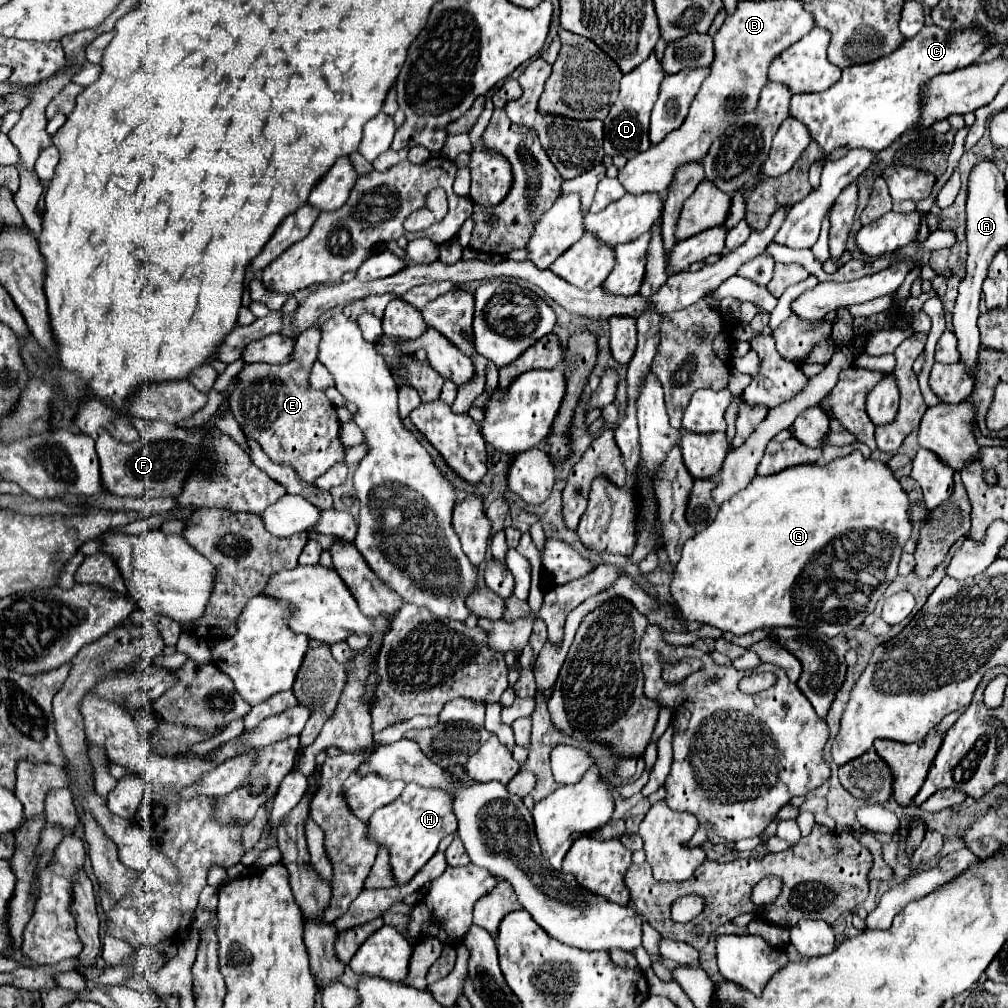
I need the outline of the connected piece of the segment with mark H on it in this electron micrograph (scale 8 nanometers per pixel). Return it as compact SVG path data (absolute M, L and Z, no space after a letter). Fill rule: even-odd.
M408 783L404 793L384 809L378 809L370 817L370 835L376 843L382 843L390 849L390 865L394 869L398 885L408 883L416 871L436 853L438 843L458 829L458 819L452 811L454 797L436 787L420 787L418 783Z

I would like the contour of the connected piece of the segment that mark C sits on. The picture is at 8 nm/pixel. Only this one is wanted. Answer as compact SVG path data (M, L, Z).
M938 25L922 27L918 35L906 39L890 55L844 69L840 81L830 89L792 95L790 115L808 125L812 139L820 143L826 155L842 145L850 149L868 147L872 151L882 151L900 135L920 125L922 91L930 79L972 65L990 47L988 31L982 25L962 29L942 29Z

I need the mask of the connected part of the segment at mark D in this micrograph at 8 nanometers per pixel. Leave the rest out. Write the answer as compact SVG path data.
M650 53L650 57L640 63L636 69L632 69L630 73L626 73L620 81L620 95L616 99L616 103L610 107L608 117L604 119L604 151L606 155L614 157L614 155L624 155L626 159L650 149L650 137L648 137L648 129L650 129L650 111L652 105L656 103L658 97L658 89L662 79L666 77L662 63L658 61L656 53Z

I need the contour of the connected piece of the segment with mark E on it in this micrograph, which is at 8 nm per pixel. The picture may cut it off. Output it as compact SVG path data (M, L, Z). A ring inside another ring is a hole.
M312 327L300 333L296 355L284 365L250 363L240 371L240 383L230 395L230 411L244 435L256 441L262 451L280 465L290 465L302 481L314 483L334 463L344 459L344 447L338 441L340 421L334 405L324 391L308 389L308 373L318 357L320 329Z

